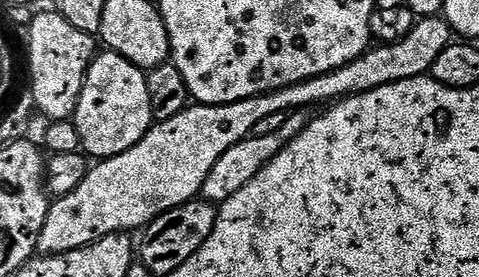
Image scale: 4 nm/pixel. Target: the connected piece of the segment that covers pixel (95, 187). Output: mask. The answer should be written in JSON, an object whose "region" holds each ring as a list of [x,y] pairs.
{"region":[[[443,17],[422,18],[415,23],[413,30],[405,39],[392,45],[377,45],[369,49],[360,58],[354,59],[350,64],[342,68],[332,70],[329,74],[314,76],[305,82],[299,82],[293,86],[287,86],[281,90],[274,90],[271,94],[260,94],[257,98],[247,98],[231,102],[225,106],[205,106],[203,104],[190,104],[178,116],[171,120],[158,122],[152,129],[134,144],[126,152],[122,152],[113,158],[105,158],[97,161],[89,169],[88,174],[65,198],[56,198],[49,205],[46,224],[40,233],[40,239],[36,245],[41,255],[62,254],[77,250],[83,246],[89,246],[91,242],[97,242],[111,234],[123,234],[125,232],[143,231],[158,216],[178,208],[182,204],[193,201],[201,193],[207,176],[228,148],[233,148],[244,138],[249,137],[255,131],[257,124],[272,116],[274,113],[288,114],[293,111],[307,111],[308,106],[320,106],[335,104],[343,99],[351,98],[354,94],[365,94],[374,88],[382,88],[386,84],[394,84],[398,80],[407,78],[419,78],[431,71],[434,60],[442,56],[442,52],[453,41],[452,29]]]}

